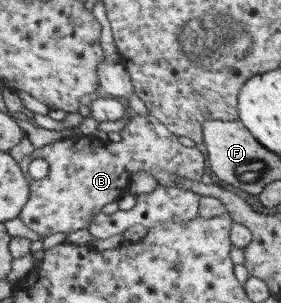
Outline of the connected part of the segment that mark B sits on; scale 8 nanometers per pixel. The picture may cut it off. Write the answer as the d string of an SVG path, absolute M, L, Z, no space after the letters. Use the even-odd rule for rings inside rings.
M149 113L146 116L133 115L127 126L119 132L121 139L118 142L99 140L94 136L73 136L59 141L48 143L41 148L36 148L17 163L22 176L28 185L28 200L22 206L17 216L23 224L33 230L38 236L50 236L60 232L68 234L86 228L88 221L96 215L104 204L116 201L120 195L127 192L130 178L136 172L148 172L157 184L162 186L175 186L174 180L200 181L204 174L204 158L197 146L186 147L180 144L177 136L173 135L162 123L157 122ZM42 158L48 165L48 173L42 179L34 180L28 175L30 161Z

